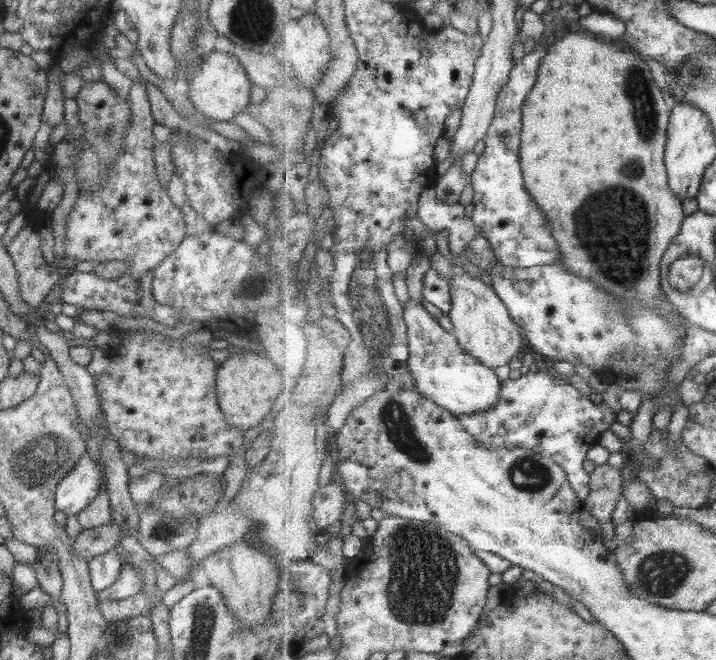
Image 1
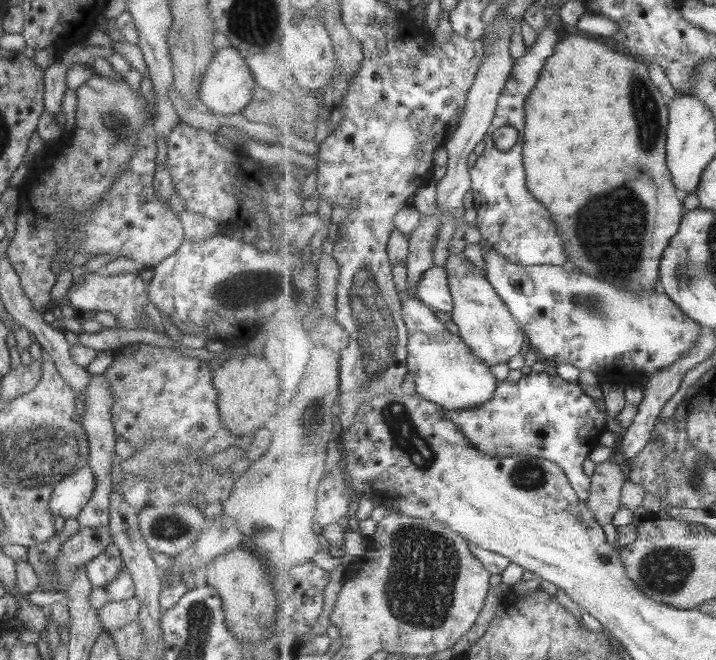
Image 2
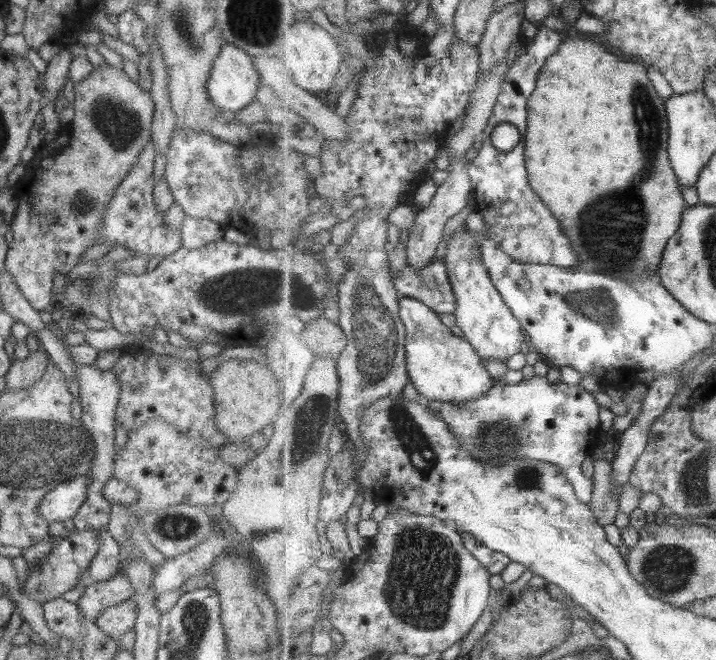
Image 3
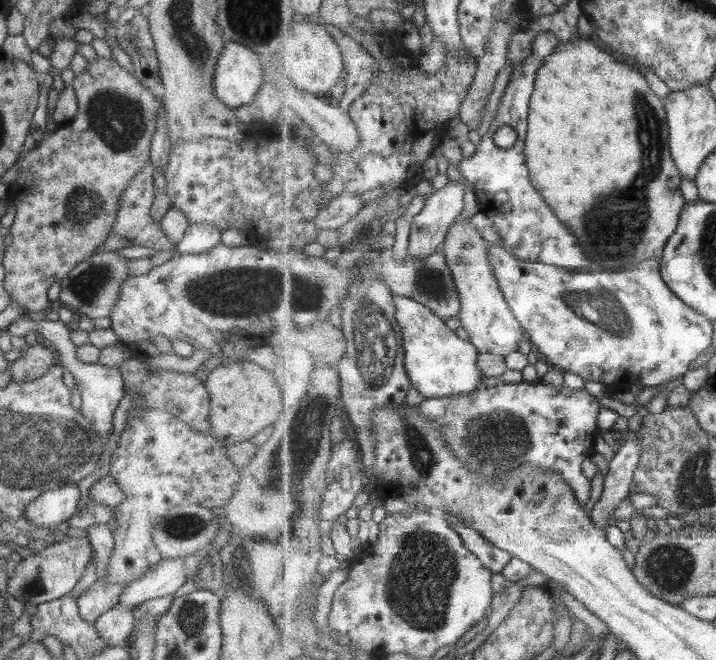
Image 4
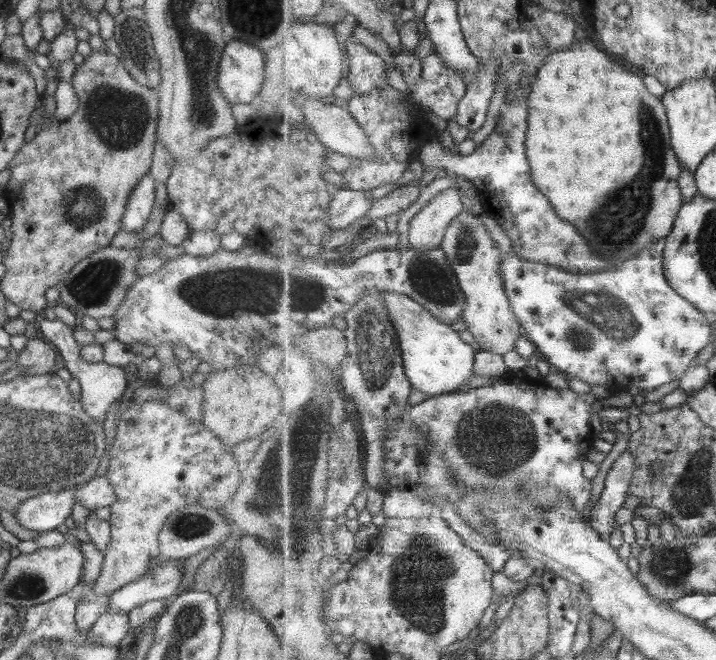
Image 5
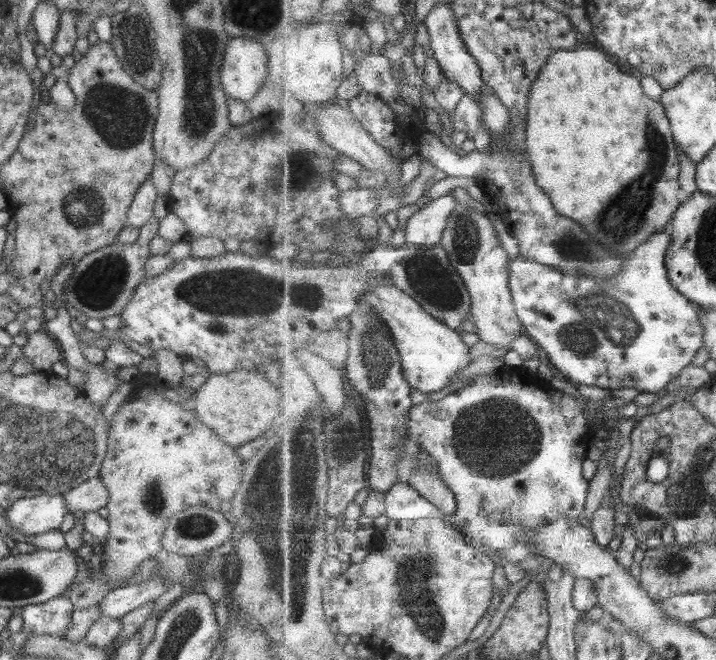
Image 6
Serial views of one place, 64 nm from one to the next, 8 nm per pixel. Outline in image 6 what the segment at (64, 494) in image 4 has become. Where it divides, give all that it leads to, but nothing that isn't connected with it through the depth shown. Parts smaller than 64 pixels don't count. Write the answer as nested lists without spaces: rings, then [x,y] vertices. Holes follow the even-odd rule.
[[[41,494],[34,497],[18,498],[4,509],[4,519],[6,523],[21,534],[33,536],[48,530],[58,530],[63,515],[67,513],[64,507],[63,494]]]

